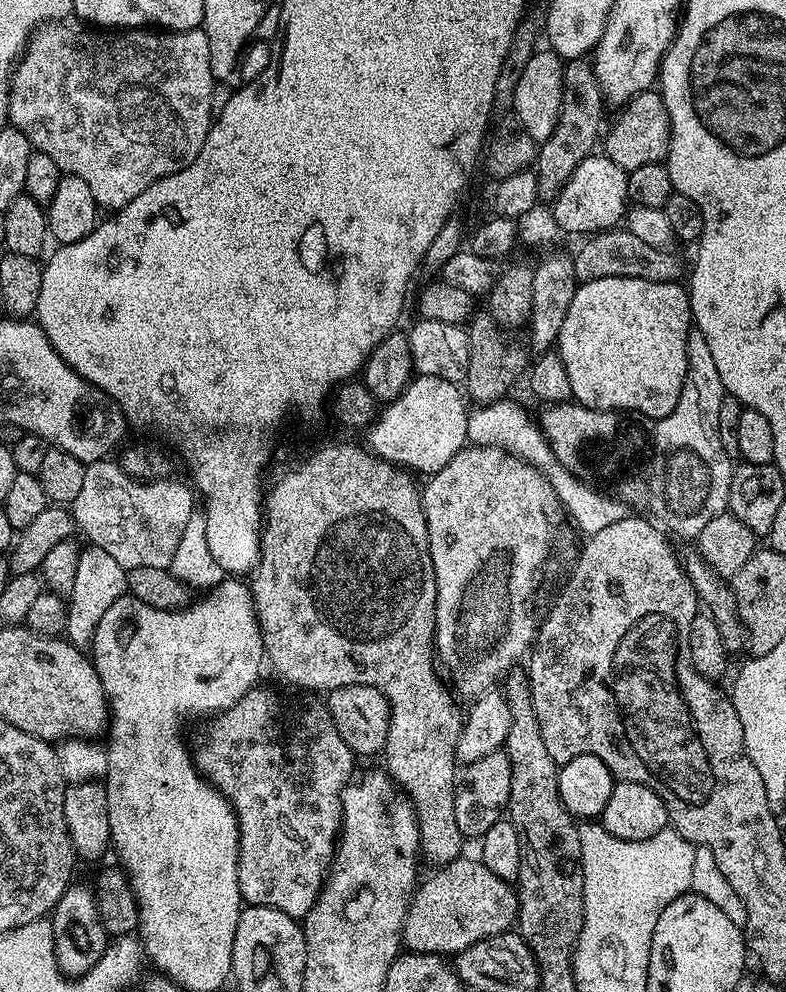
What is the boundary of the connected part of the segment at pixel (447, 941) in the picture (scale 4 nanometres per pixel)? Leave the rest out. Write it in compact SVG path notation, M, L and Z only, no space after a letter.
M478 858L451 860L433 872L436 873L412 894L402 937L407 951L455 954L466 950L466 946L474 946L474 942L509 931L517 923L520 910L517 889L486 870Z

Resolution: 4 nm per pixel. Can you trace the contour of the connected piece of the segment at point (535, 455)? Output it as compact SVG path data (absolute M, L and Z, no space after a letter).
M512 398L473 407L468 414L468 438L472 444L494 444L498 448L504 448L513 452L519 460L532 464L550 482L556 492L559 507L568 511L569 518L584 531L585 537L598 534L598 530L611 526L613 522L622 522L622 518L629 515L627 504L567 472L552 453L552 447L544 439L539 423L533 417L531 420L527 410L522 405L515 404Z

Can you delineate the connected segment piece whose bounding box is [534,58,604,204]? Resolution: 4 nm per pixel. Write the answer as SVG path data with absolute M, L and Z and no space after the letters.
M582 58L569 61L564 67L562 105L559 106L558 122L555 123L550 138L544 140L537 149L534 171L538 178L541 203L552 203L569 181L570 175L574 174L578 162L593 155L594 146L596 144L597 147L602 132L602 106L604 107L604 99L591 63Z

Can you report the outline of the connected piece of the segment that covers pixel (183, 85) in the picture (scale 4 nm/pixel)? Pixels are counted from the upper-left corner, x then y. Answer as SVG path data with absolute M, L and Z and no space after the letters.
M64 22L39 25L28 39L24 55L16 61L12 69L12 85L8 91L8 119L11 127L22 130L22 134L26 134L35 151L50 154L50 158L58 162L61 173L82 178L82 182L90 186L90 194L94 194L96 203L101 209L124 208L134 198L138 198L138 194L142 194L142 190L149 188L155 180L161 180L163 176L169 176L190 166L190 162L198 158L214 119L210 106L210 94L214 83L210 70L210 42L206 38L203 27L169 34L164 30L149 30L144 26L129 27L127 30L89 30L87 27L67 28L66 25L67 23Z

